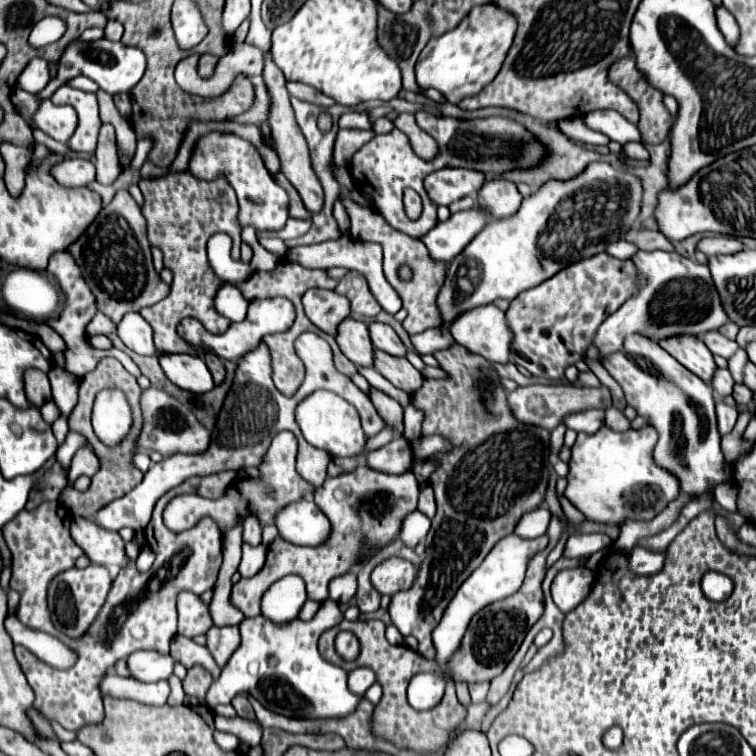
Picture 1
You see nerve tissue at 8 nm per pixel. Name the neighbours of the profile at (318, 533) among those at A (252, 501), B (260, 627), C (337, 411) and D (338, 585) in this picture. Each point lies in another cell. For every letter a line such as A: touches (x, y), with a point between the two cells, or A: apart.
A: touches (288, 504)
B: apart
C: apart
D: apart

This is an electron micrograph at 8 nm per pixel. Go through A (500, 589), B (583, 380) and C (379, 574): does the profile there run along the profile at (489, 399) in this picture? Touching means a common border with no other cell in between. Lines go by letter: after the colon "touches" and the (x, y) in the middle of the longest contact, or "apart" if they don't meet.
A: touches (457, 589)
B: apart
C: touches (409, 585)

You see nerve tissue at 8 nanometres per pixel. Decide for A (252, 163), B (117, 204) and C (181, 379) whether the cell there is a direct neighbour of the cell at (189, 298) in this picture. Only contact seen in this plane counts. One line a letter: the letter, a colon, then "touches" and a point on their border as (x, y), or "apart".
A: touches (229, 184)
B: touches (159, 301)
C: touches (181, 352)

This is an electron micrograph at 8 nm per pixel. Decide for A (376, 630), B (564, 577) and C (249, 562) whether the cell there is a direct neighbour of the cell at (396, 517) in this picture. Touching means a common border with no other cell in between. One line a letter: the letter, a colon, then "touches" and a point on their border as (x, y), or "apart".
A: apart
B: apart
C: touches (260, 566)

